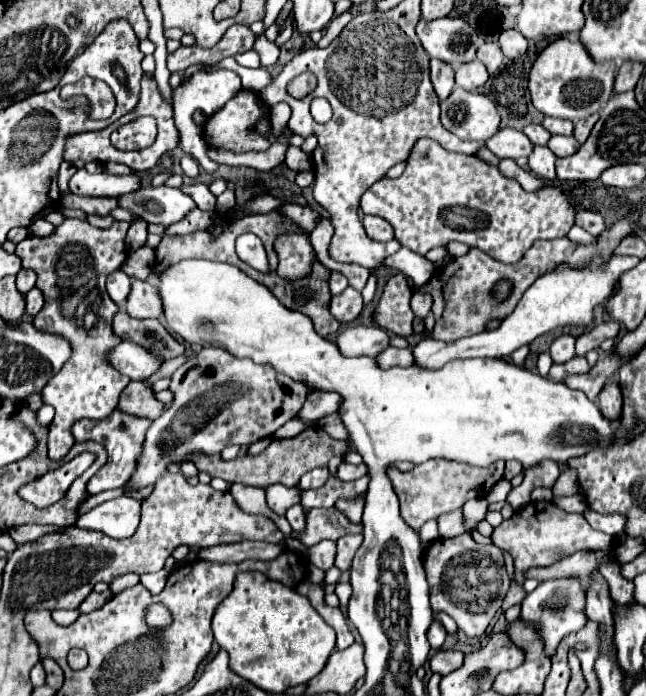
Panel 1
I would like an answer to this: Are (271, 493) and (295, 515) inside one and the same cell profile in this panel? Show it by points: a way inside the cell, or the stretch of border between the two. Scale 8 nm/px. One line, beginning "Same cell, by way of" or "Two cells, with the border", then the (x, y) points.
Two cells, with the border (285, 516), (286, 510), (288, 510), (290, 506), (294, 506), (294, 504), (299, 504)

